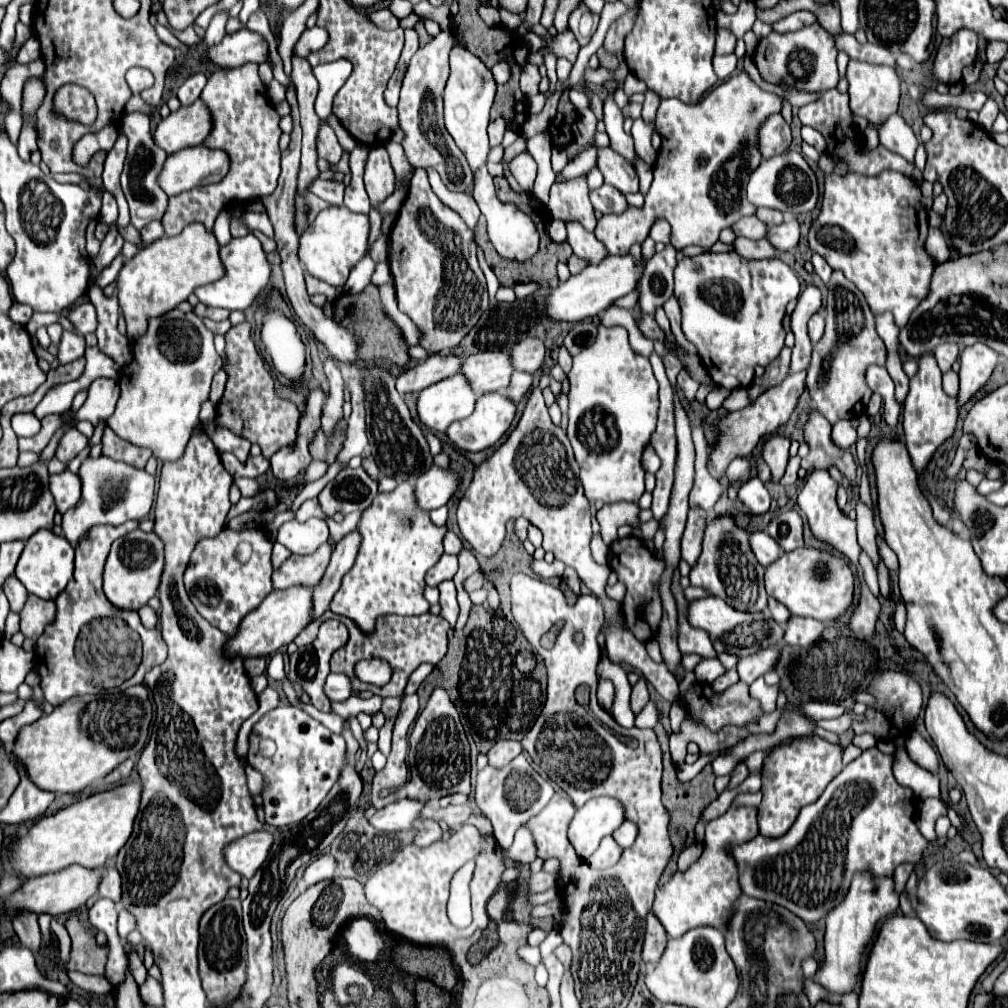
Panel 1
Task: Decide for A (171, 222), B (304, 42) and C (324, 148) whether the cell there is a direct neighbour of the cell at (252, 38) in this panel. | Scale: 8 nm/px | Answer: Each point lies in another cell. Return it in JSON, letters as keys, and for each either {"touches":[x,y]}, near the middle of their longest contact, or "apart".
{"A":{"touches":[239,66]},"B":"apart","C":"apart"}

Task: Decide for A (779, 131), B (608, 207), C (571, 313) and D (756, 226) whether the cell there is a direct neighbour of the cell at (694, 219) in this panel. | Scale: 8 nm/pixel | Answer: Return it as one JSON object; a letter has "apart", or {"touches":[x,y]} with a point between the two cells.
{"A":{"touches":[760,128]},"B":{"touches":[616,213]},"C":{"touches":[618,255]},"D":{"touches":[742,217]}}

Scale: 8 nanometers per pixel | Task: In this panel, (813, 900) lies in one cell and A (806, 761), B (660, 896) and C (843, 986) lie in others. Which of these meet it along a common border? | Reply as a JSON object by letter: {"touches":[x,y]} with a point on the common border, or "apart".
{"A":{"touches":[801,809]},"B":{"touches":[735,860]},"C":{"touches":[850,883]}}

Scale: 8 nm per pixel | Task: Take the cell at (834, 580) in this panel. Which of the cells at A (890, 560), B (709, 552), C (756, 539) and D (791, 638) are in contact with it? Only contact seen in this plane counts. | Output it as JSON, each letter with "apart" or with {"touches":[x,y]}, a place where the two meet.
{"A":"apart","B":{"touches":[763,583]},"C":{"touches":[774,559]},"D":{"touches":[811,617]}}

